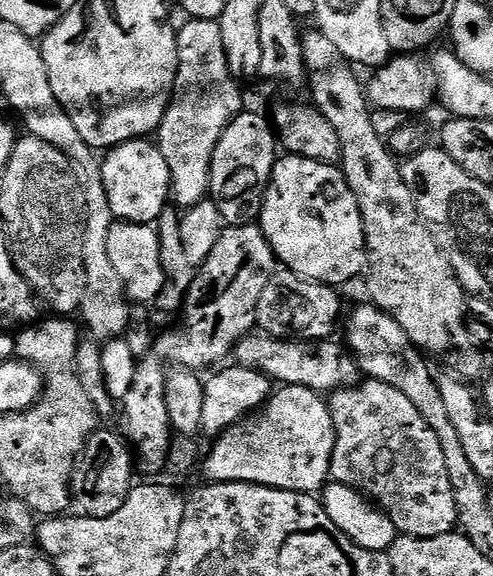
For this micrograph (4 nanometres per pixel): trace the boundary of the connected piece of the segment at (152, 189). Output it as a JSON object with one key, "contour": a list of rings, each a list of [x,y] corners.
{"contour":[[[136,140],[113,146],[106,151],[101,165],[103,187],[105,196],[109,196],[112,215],[121,222],[158,223],[171,198],[169,164],[165,164],[165,156],[161,156],[158,145],[151,140]]]}

